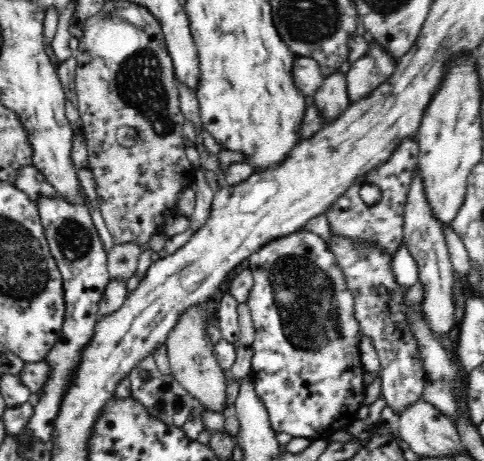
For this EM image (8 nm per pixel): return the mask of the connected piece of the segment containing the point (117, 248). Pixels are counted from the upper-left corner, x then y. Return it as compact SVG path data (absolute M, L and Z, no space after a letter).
M128 242L114 245L111 251L107 252L107 268L110 277L130 279L137 270L138 257L142 252L140 243Z

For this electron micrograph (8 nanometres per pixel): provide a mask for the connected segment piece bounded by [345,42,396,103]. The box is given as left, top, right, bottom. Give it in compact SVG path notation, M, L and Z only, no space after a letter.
M376 42L370 43L369 51L351 67L346 75L348 98L351 103L366 99L376 88L391 78L395 64Z

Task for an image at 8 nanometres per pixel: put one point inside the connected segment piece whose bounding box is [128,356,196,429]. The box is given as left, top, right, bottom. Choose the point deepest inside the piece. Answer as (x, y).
(163, 397)

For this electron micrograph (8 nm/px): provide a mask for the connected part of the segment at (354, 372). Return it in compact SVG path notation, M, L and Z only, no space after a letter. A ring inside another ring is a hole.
M294 232L287 236L277 237L275 240L262 245L258 252L253 253L247 259L250 264L248 269L252 271L253 275L253 288L250 289L246 303L251 312L256 336L254 345L251 347L254 351L254 356L251 358L251 372L254 373L256 378L256 392L259 393L260 398L266 405L268 414L271 416L271 424L274 425L276 432L287 432L294 437L305 436L313 440L328 440L332 434L338 432L338 430L348 428L353 420L359 419L357 412L364 404L364 393L367 387L362 379L365 370L362 367L359 350L363 334L360 334L360 323L355 317L354 299L345 284L342 270L338 266L333 253L328 250L326 242L318 234L312 234L312 232Z

